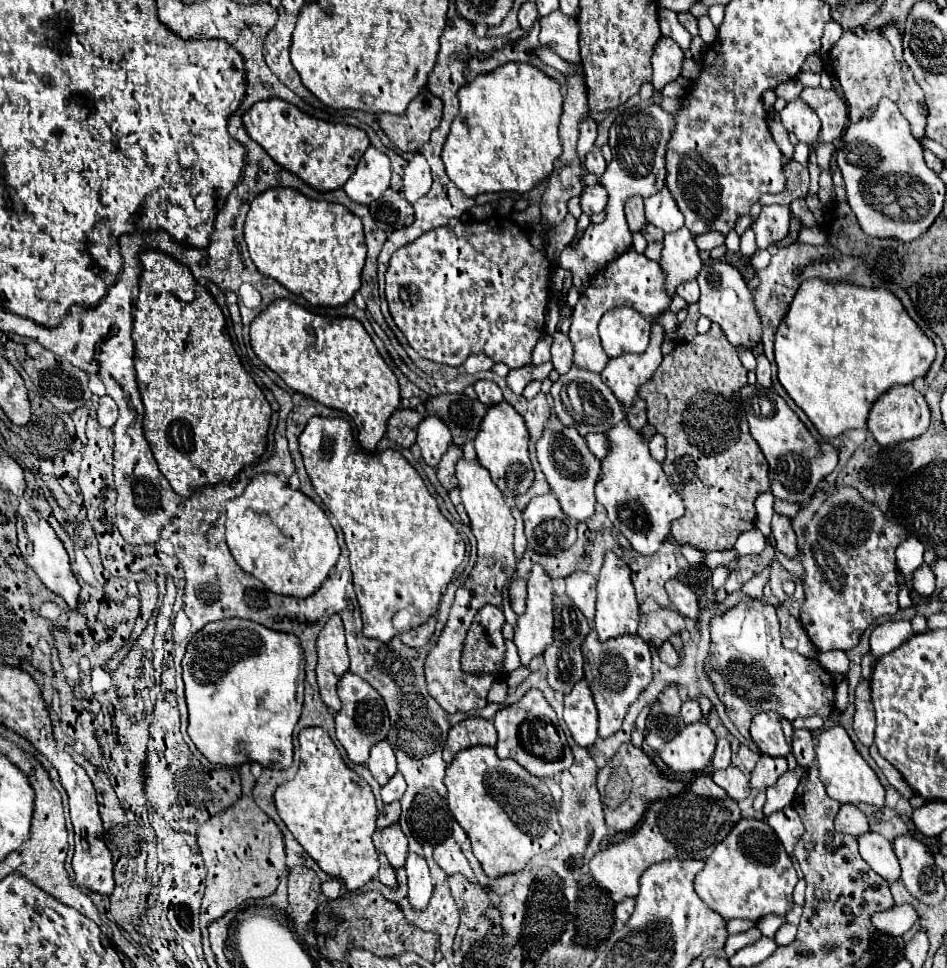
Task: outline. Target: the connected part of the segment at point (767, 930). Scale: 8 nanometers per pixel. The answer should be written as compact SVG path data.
M769 914L757 922L757 928L762 932L763 936L773 938L778 928L780 928L784 922L786 922L784 916Z

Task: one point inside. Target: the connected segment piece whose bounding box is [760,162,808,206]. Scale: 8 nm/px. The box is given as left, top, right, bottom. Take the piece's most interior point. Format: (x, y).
(796, 184)

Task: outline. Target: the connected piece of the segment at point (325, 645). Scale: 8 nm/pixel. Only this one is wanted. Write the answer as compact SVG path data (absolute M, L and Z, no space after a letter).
M340 614L330 616L330 620L324 624L318 642L318 686L320 686L320 696L324 704L338 712L340 710L340 698L336 684L344 672L348 672L350 658L346 652L346 640L344 640L344 626Z

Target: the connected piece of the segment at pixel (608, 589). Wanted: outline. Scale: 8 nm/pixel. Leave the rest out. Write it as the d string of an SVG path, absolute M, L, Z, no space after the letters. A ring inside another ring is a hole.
M606 552L604 564L598 576L598 602L596 602L596 618L594 628L600 640L608 640L620 634L634 634L640 622L640 606L636 600L636 592L632 586L632 570L616 556L614 552Z

